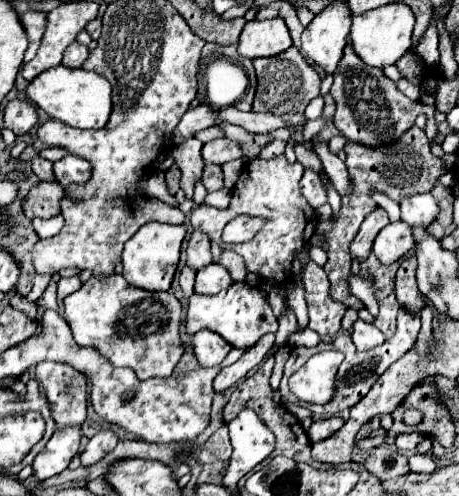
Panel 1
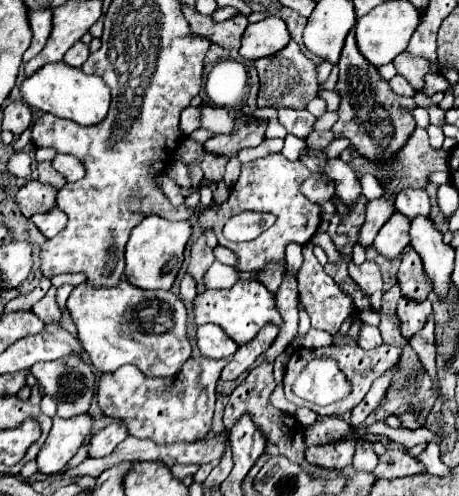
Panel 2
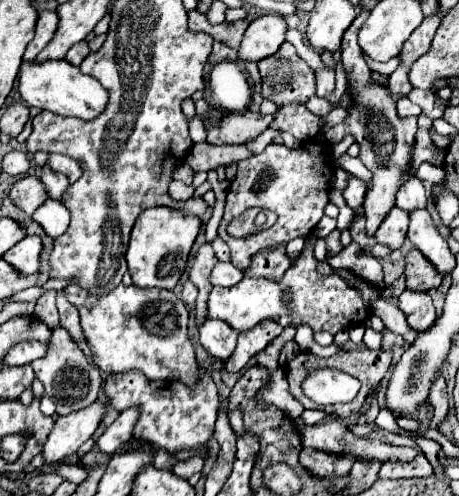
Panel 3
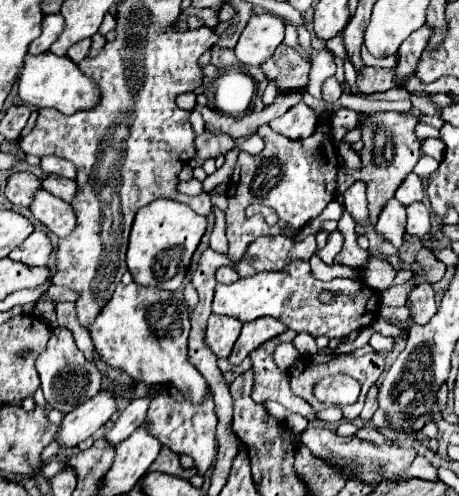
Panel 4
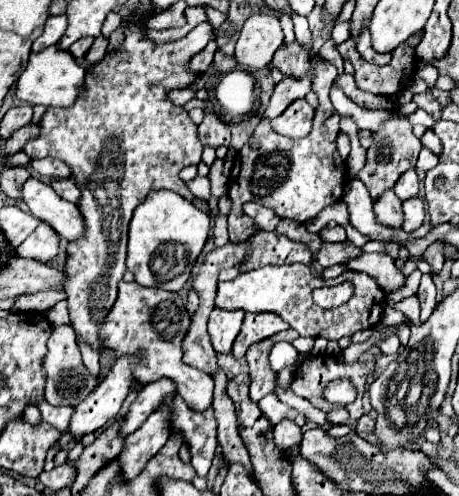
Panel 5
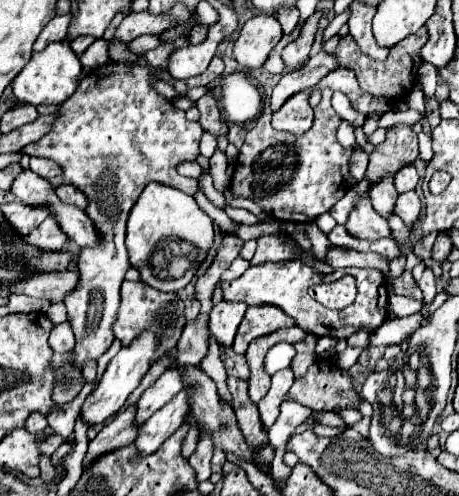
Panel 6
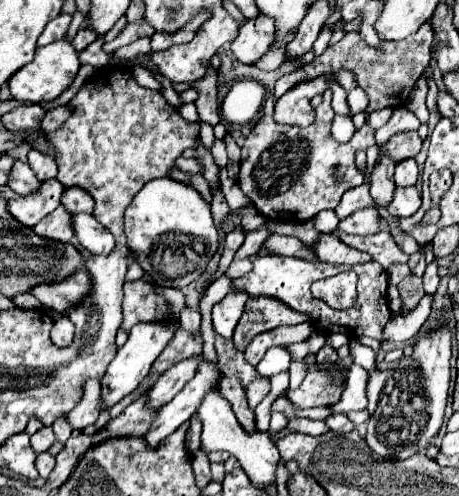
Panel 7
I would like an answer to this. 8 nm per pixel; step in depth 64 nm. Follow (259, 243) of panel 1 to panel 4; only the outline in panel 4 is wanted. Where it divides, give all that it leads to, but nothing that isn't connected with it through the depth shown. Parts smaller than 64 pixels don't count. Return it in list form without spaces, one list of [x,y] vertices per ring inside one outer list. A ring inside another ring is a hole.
[[[320,118],[314,134],[304,140],[288,140],[286,136],[276,134],[268,124],[260,126],[256,134],[264,140],[266,144],[264,150],[260,154],[248,154],[244,150],[240,152],[236,170],[226,190],[226,196],[228,196],[226,236],[228,256],[232,260],[240,260],[244,254],[244,248],[260,236],[280,234],[282,228],[286,226],[292,233],[299,232],[300,228],[304,228],[310,220],[314,220],[326,208],[328,202],[336,198],[336,186],[338,186],[336,178],[338,178],[340,164],[336,158],[336,148],[332,142],[332,124],[328,118]],[[248,204],[270,206],[278,212],[280,220],[271,227],[263,225],[265,222],[262,216],[254,215],[247,218],[245,210]]]

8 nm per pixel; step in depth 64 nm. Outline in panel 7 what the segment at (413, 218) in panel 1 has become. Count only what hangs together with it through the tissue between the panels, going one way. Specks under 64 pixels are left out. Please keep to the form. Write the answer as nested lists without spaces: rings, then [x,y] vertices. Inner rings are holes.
[[[414,158],[396,164],[396,174],[394,174],[396,186],[414,186],[416,178],[418,178],[418,164]]]

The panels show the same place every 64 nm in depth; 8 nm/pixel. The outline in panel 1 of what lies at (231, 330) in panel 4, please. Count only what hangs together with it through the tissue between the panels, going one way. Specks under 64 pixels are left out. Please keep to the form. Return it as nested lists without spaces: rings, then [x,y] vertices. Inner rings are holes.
[[[212,330],[196,332],[196,336],[192,338],[192,346],[198,362],[206,368],[220,364],[232,350],[232,346],[222,336],[214,336]]]

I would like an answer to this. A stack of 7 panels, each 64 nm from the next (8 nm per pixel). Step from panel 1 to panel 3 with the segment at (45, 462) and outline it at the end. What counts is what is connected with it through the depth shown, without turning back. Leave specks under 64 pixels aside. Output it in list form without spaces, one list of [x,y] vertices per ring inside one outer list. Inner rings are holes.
[[[96,400],[88,408],[82,408],[80,412],[70,412],[68,416],[60,416],[48,436],[48,442],[44,446],[44,458],[46,464],[54,466],[72,456],[92,434],[96,432],[98,424],[106,416],[106,404]]]

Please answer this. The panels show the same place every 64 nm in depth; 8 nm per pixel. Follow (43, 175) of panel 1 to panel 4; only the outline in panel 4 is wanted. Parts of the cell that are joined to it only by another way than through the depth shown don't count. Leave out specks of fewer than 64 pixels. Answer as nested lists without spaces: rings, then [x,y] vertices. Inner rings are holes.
[[[46,176],[42,180],[42,186],[48,188],[48,192],[52,192],[54,196],[58,196],[58,198],[62,198],[66,202],[74,200],[76,188],[78,188],[74,180],[68,180],[68,178],[62,178],[62,176]]]

